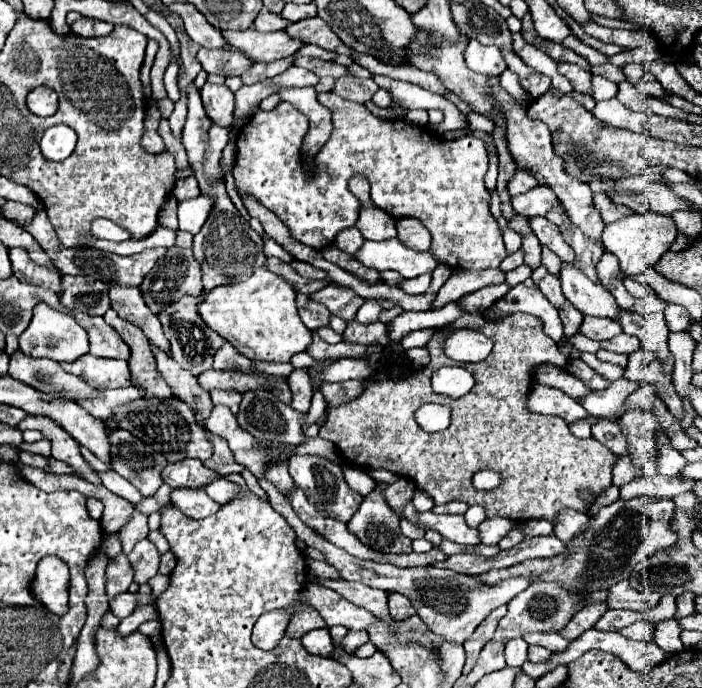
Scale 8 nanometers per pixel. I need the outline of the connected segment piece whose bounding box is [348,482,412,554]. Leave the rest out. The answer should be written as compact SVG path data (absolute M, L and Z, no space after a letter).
M376 482L376 488L362 500L358 512L348 522L348 530L372 550L410 554L412 544L400 532L400 516L388 506L382 494L386 486L384 482Z

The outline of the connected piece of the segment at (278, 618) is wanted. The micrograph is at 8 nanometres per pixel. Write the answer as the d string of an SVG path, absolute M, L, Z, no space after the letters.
M272 610L272 612L266 612L256 622L256 626L254 626L254 632L252 632L254 646L262 648L262 650L272 650L280 642L280 638L284 636L290 616L292 616L290 610Z

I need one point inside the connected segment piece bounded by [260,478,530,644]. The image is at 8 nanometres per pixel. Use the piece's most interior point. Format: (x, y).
(452, 605)

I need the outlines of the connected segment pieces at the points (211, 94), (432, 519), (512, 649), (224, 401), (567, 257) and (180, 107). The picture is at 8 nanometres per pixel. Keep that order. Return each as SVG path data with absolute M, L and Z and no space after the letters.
M204 84L200 94L208 118L218 126L230 128L234 114L234 92L224 84Z
M412 500L402 508L402 516L410 520L416 526L424 526L424 530L436 530L442 534L442 538L456 542L456 544L478 544L478 530L468 528L464 522L464 516L446 516L446 514L434 514L432 510L422 514L416 512Z
M514 638L506 644L506 664L508 666L522 666L526 662L528 644L522 638Z
M212 390L210 396L212 396L212 404L214 404L214 406L222 404L222 406L228 406L230 412L232 412L234 416L238 414L240 398L242 398L240 394L230 394L230 392L226 392L226 390Z
M532 218L530 226L532 226L534 234L538 236L540 244L550 248L562 262L566 262L566 264L576 262L574 250L570 250L570 246L566 246L566 242L562 242L562 236L558 236L558 228L552 222L548 222L546 218Z
M182 94L180 102L176 104L172 116L170 116L170 130L172 134L180 140L182 138L182 128L184 128L184 122L186 122L186 94Z

